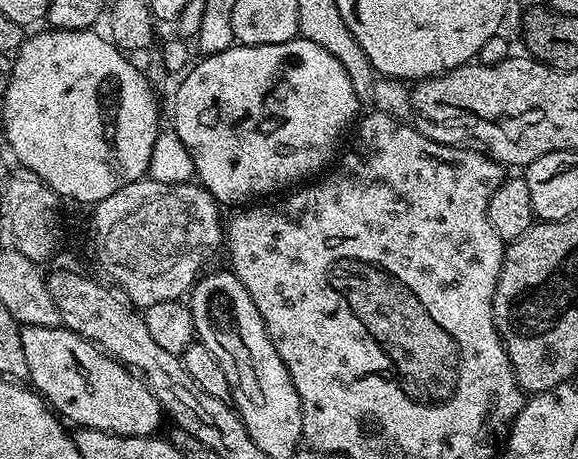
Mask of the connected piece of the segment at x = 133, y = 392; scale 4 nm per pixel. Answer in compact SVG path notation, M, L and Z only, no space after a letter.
M26 325L21 328L20 334L22 351L26 351L27 380L31 388L39 393L65 422L73 421L73 426L82 429L106 431L110 435L123 437L150 437L159 430L156 428L160 425L160 417L162 418L162 406L144 382L143 376L109 357L99 345L63 327Z

